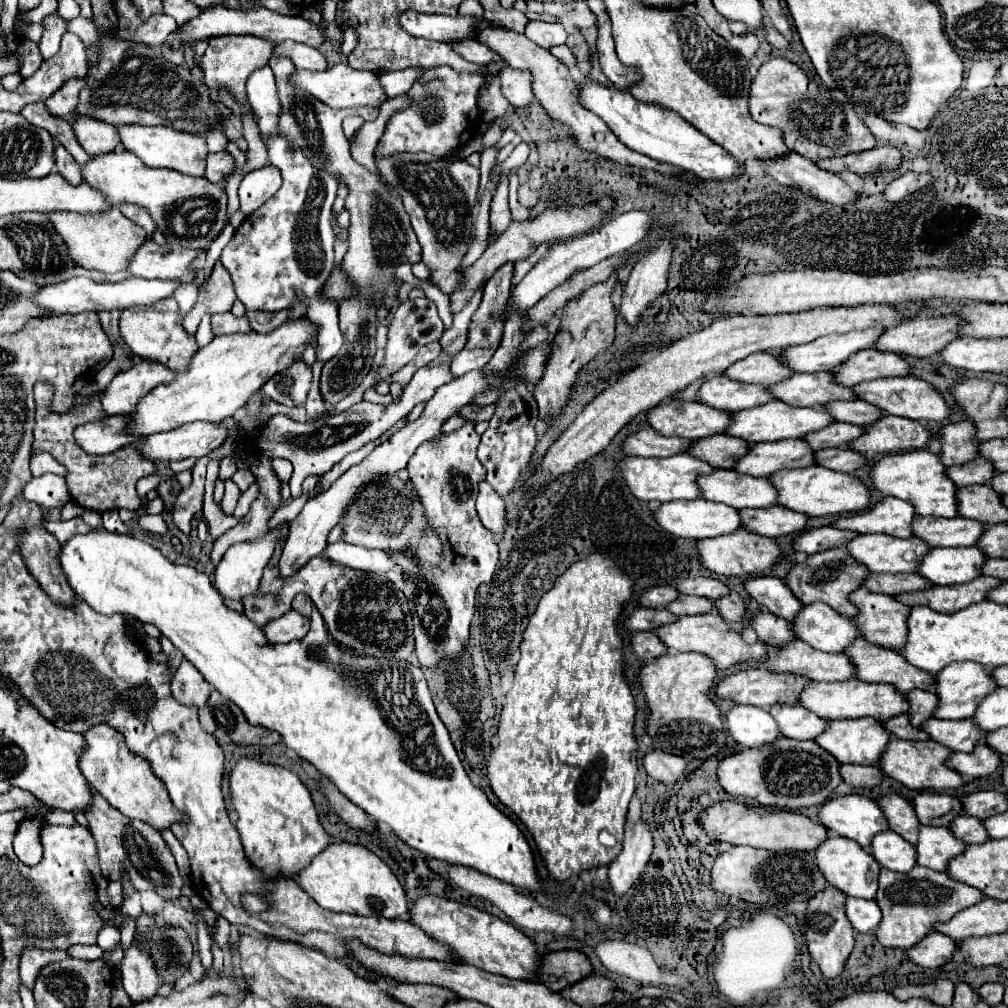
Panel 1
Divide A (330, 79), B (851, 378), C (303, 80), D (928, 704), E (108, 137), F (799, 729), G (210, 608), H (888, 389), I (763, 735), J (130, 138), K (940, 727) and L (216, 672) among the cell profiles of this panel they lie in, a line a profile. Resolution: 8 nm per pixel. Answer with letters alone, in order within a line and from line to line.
A C
B
D
E
F
G L
H
I
J
K

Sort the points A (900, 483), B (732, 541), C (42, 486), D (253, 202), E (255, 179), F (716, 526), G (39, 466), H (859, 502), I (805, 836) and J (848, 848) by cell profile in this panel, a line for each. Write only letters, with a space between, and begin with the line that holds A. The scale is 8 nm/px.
A
B
C
D E
F
G
H
I
J

